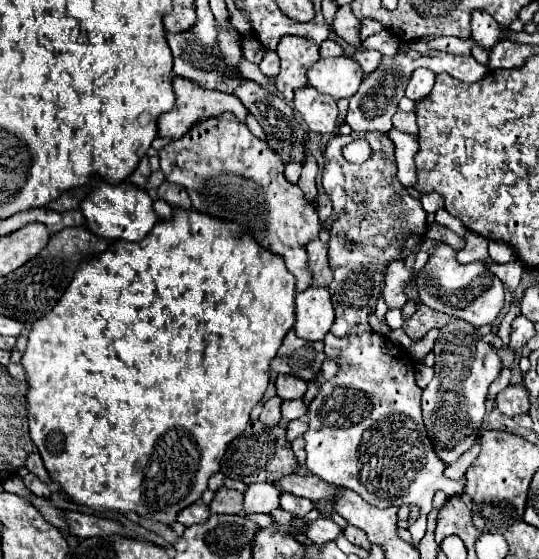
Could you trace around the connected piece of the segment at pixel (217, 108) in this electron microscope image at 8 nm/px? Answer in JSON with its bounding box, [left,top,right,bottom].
[158,78,248,140]

